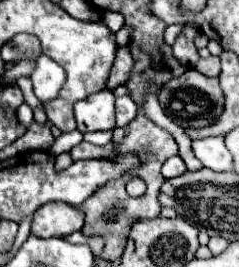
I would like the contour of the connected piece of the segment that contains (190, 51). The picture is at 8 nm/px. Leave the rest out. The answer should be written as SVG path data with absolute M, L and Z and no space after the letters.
M185 25L183 33L175 39L173 43L173 55L175 59L187 67L187 69L193 69L199 61L199 53L197 53L197 47L193 45L193 37L197 35L197 27L195 25Z

